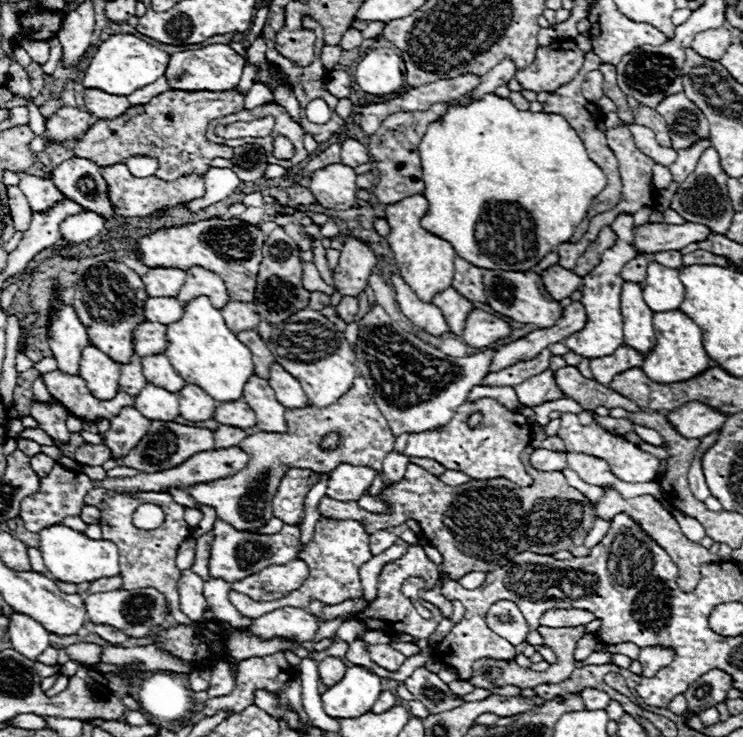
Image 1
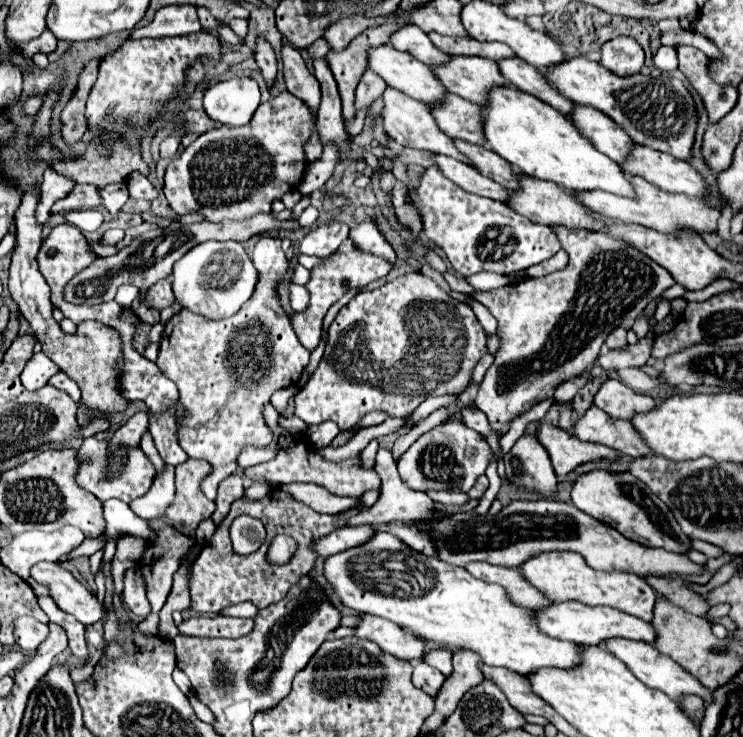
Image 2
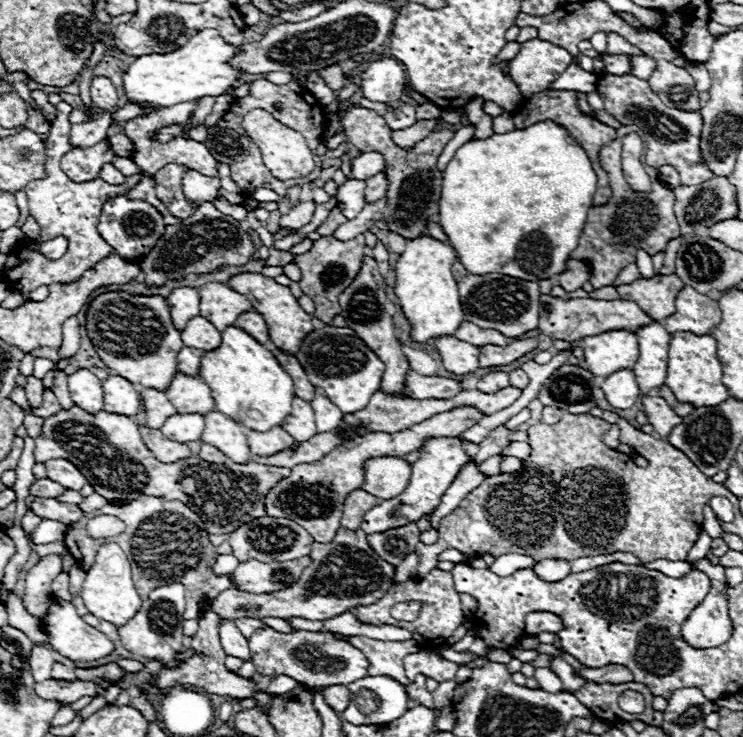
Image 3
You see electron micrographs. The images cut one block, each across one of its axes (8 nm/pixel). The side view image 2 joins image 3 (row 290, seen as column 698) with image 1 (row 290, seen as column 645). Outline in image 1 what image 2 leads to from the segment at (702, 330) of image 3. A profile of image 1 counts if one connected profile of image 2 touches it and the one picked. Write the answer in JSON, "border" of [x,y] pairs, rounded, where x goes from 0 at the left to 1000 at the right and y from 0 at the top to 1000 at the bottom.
{"border":[[[872,355],[869,380],[864,383],[864,396],[878,423],[913,421],[921,404],[921,388],[915,383],[913,366],[896,364],[886,355]]]}

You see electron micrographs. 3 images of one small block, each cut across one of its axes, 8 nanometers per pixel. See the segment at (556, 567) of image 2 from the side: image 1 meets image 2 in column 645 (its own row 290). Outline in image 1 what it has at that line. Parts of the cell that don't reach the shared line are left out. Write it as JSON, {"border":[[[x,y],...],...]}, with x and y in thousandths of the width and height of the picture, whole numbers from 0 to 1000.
{"border":[[[832,290],[826,296],[821,309],[832,318],[832,328],[821,339],[816,339],[810,345],[808,358],[783,377],[783,388],[781,388],[783,407],[781,410],[783,410],[783,415],[789,421],[791,434],[789,434],[789,442],[783,445],[783,450],[775,450],[775,453],[764,456],[759,461],[759,467],[770,478],[775,478],[775,480],[781,480],[786,486],[818,483],[832,469],[840,467],[840,453],[837,453],[837,440],[840,437],[837,437],[837,426],[834,426],[834,393],[837,393],[840,380],[837,380],[834,369],[837,369],[843,355],[848,355],[853,347],[859,347],[856,339],[848,331],[851,328],[851,304],[853,304],[853,293],[851,290]]]}

